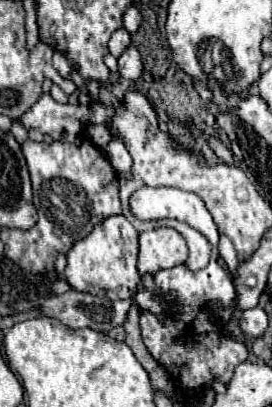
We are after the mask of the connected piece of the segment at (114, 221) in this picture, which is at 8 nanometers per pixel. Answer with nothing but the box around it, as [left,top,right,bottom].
[66,216,140,300]

